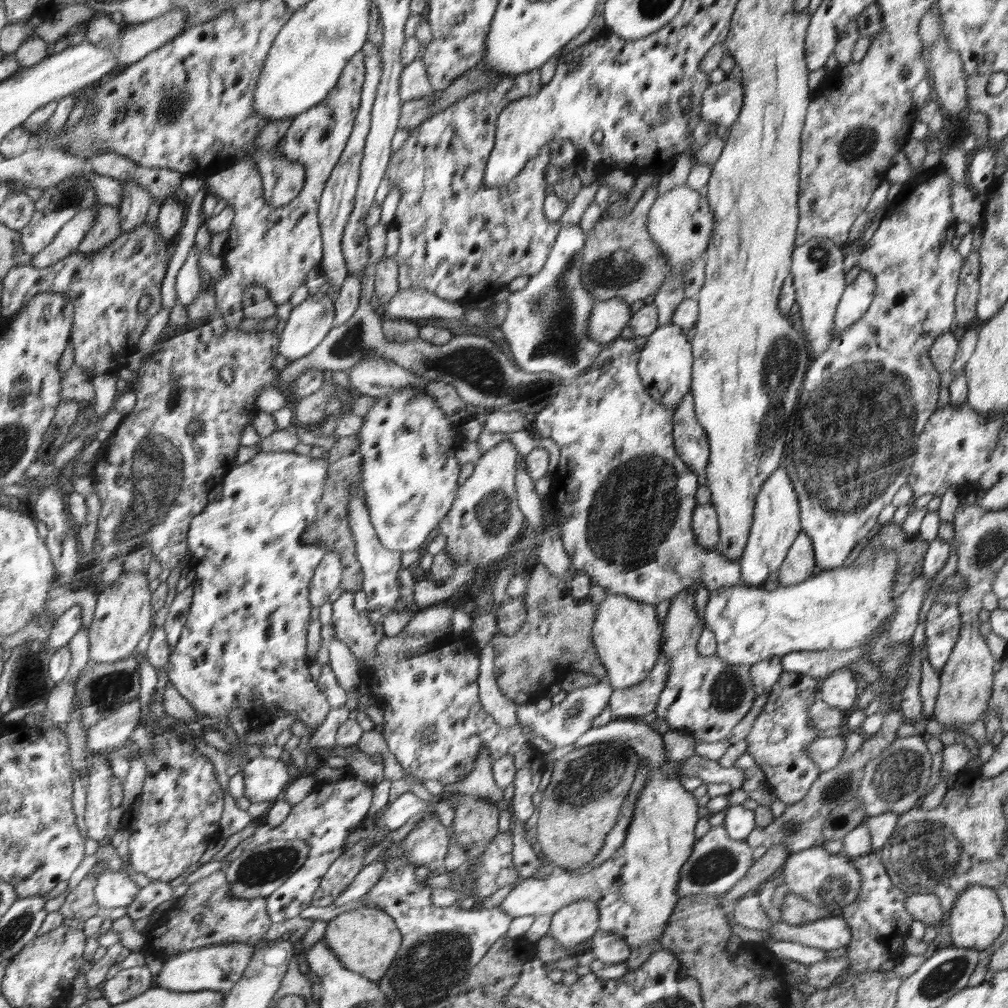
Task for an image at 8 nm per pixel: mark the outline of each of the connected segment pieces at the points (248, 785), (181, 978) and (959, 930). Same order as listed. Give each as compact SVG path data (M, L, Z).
M255 752L241 771L244 777L243 795L252 803L272 801L286 790L290 782L284 761L264 757L262 753Z
M238 942L230 943L230 945L208 945L179 953L176 958L163 962L162 970L157 977L157 986L176 992L219 990L227 995L234 984L241 980L259 948L260 945Z
M970 885L958 897L957 903L954 904L954 907L946 916L946 921L949 923L951 930L949 936L952 939L953 946L986 952L992 946L992 942L999 938L1000 932L1004 928L1004 922L1006 922L1004 914L995 889L982 885Z

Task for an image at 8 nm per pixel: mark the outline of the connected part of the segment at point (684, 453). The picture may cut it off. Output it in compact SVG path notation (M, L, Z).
M686 394L681 408L674 412L674 441L681 459L698 474L702 473L708 464L709 444L706 434L696 420L693 396Z

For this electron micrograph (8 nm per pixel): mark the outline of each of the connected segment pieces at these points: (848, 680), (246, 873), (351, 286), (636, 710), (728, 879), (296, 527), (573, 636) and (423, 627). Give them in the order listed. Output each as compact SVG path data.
M840 669L831 672L825 680L819 690L819 699L838 710L850 712L852 706L856 706L854 702L860 691L857 676L852 670Z
M300 839L268 841L255 849L243 851L239 858L233 860L225 868L228 880L231 882L231 888L233 888L234 897L240 901L244 901L244 899L266 899L305 863L308 853L309 846Z
M355 274L348 275L339 288L338 297L333 299L335 315L333 326L348 322L354 313L359 313L361 303L361 278Z
M661 653L658 664L650 672L650 676L642 680L637 687L625 690L614 689L608 704L613 720L618 718L651 718L659 701L660 693L664 689L670 667L668 657Z
M723 824L711 827L697 840L688 862L681 868L679 894L681 898L695 895L724 896L741 883L754 863L753 847L745 840L734 840Z
M293 451L264 452L258 453L252 460L235 465L222 482L222 499L212 500L206 505L200 515L195 516L193 523L190 524L189 548L192 557L198 559L198 564L194 570L196 576L193 582L192 602L188 611L188 618L181 630L180 638L174 650L171 650L167 665L165 666L168 679L172 686L192 704L201 714L208 718L228 718L228 714L236 708L244 710L254 710L257 718L264 722L271 721L276 717L295 716L303 722L307 728L318 728L326 720L326 714L330 710L326 696L318 690L316 682L308 674L308 664L306 664L306 630L310 626L310 610L312 602L309 599L309 584L316 574L316 568L328 553L328 549L322 544L306 544L302 539L304 532L309 526L316 522L316 508L320 506L321 496L325 493L325 484L328 481L326 476L326 459L310 458L309 455L294 454Z
M568 596L536 610L528 610L524 626L516 634L492 637L488 643L493 648L493 673L502 695L518 705L535 704L547 696L550 682L560 680L570 666L574 666L576 671L593 674L600 681L606 679L606 667L595 652L593 643L597 612L597 604L592 604L592 600Z
M436 603L420 610L416 609L413 619L402 633L410 636L429 635L438 632L438 630L444 630L451 626L453 609L442 603Z

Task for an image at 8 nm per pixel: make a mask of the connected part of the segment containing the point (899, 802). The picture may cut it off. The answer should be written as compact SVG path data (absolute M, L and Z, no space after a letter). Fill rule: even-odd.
M912 735L908 737L896 737L890 746L886 747L884 752L880 753L878 758L871 760L863 766L865 768L861 783L857 790L857 796L854 799L862 799L868 817L878 816L886 812L902 814L908 812L920 796L924 796L928 782L930 782L932 754L926 748L926 739L924 735Z

